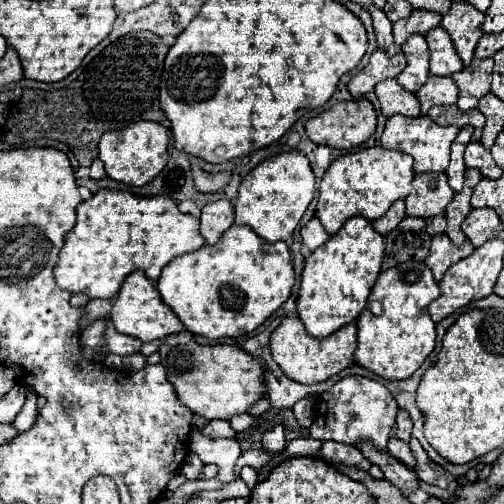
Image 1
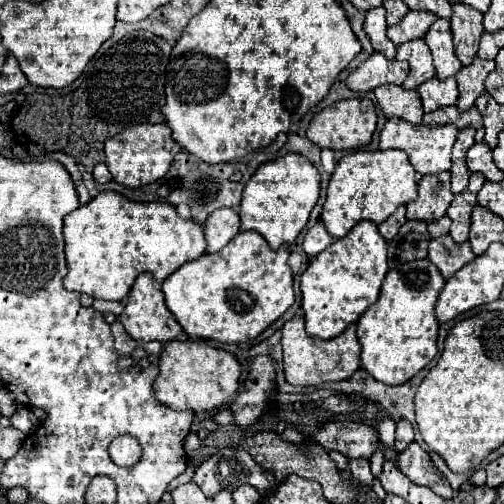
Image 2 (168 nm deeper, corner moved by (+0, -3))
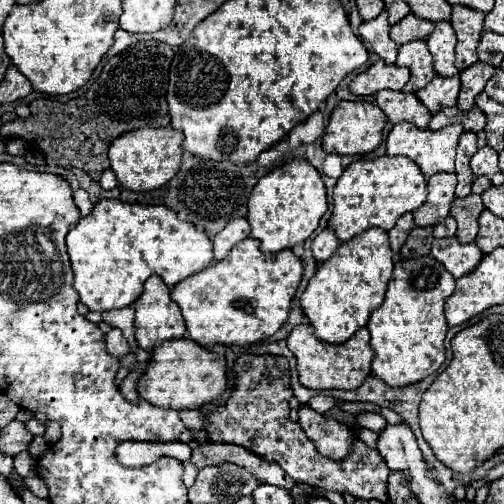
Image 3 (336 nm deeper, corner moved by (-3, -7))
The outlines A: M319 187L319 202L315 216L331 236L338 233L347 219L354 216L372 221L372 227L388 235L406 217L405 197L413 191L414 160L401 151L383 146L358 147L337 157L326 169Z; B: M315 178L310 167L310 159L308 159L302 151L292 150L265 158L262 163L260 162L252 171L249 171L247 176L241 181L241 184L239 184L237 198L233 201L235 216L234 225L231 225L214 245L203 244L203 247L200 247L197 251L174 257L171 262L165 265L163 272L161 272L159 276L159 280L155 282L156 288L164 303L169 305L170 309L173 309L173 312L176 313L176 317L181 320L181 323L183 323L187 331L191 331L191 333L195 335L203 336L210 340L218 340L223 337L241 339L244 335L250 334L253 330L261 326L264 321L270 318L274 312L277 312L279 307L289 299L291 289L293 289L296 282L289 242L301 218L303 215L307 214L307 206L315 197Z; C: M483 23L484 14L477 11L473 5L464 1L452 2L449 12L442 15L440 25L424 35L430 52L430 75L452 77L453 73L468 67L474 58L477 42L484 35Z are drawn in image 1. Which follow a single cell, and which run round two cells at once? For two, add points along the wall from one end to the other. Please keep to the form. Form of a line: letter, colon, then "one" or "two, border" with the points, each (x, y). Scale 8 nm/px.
A: two, border (403, 200), (400, 198), (395, 200), (383, 214), (372, 222)
B: two, border (234, 224), (247, 225), (268, 242), (275, 242), (277, 240), (288, 242)
C: two, border (440, 23), (452, 45), (464, 66)

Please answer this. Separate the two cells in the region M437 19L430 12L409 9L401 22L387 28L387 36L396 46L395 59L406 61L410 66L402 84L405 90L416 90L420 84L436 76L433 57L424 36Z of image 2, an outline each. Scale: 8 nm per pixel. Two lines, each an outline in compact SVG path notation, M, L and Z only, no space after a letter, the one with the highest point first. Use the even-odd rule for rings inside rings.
M409 9L401 22L388 26L387 36L395 46L400 46L409 40L424 39L429 28L437 19L438 17L430 12Z
M424 39L409 40L396 46L395 59L406 61L410 69L402 88L416 90L420 84L436 76L433 57Z

